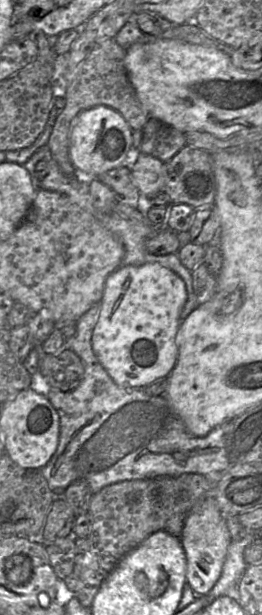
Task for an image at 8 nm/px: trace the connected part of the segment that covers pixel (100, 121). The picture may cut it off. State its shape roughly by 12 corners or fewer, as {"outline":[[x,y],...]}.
{"outline":[[116,110],[81,111],[69,155],[86,178],[123,165],[132,129]]}

